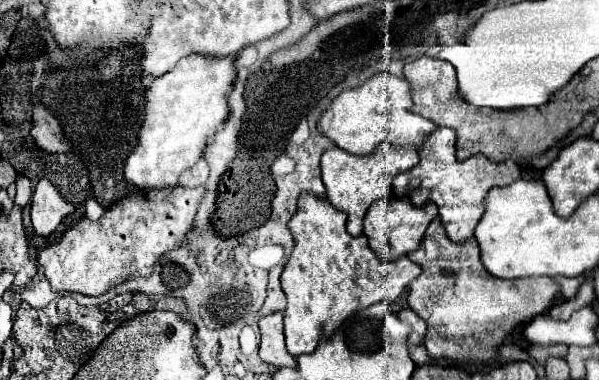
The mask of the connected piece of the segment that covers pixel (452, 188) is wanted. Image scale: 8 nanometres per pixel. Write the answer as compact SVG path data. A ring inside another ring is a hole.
M439 127L435 135L427 137L423 147L421 147L421 161L397 175L393 179L393 193L397 197L409 197L411 203L415 205L425 205L425 203L435 203L439 207L439 217L441 223L447 231L447 237L463 243L465 239L473 237L475 225L479 223L483 215L483 199L489 189L493 187L503 187L513 183L519 177L519 167L515 161L503 161L503 163L493 163L485 155L473 155L465 161L457 161L455 157L455 133L447 127Z

